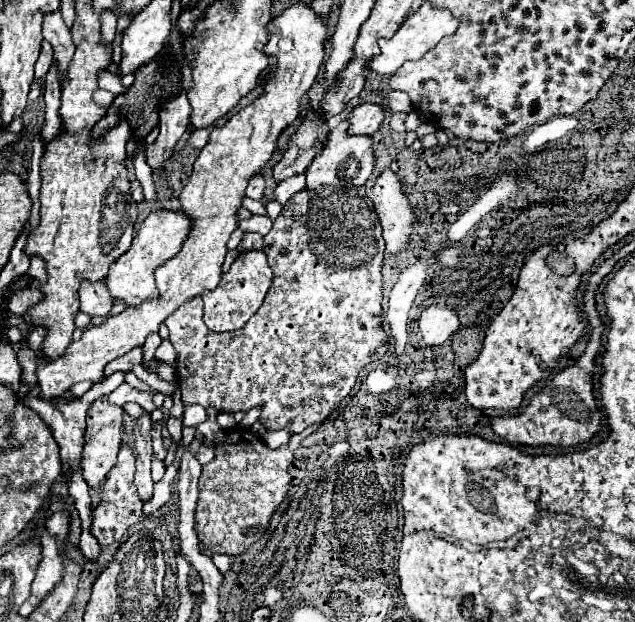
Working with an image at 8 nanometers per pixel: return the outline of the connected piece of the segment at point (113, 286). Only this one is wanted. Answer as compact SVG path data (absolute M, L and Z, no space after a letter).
M158 210L158 212L150 214L142 222L138 234L134 236L130 250L126 254L122 254L116 260L116 264L112 264L108 278L106 278L108 292L114 298L122 298L128 306L136 306L136 304L142 304L146 300L156 298L158 290L156 290L156 284L154 284L154 270L180 252L180 248L182 248L184 240L188 238L190 230L192 230L192 222L182 210L180 212Z

